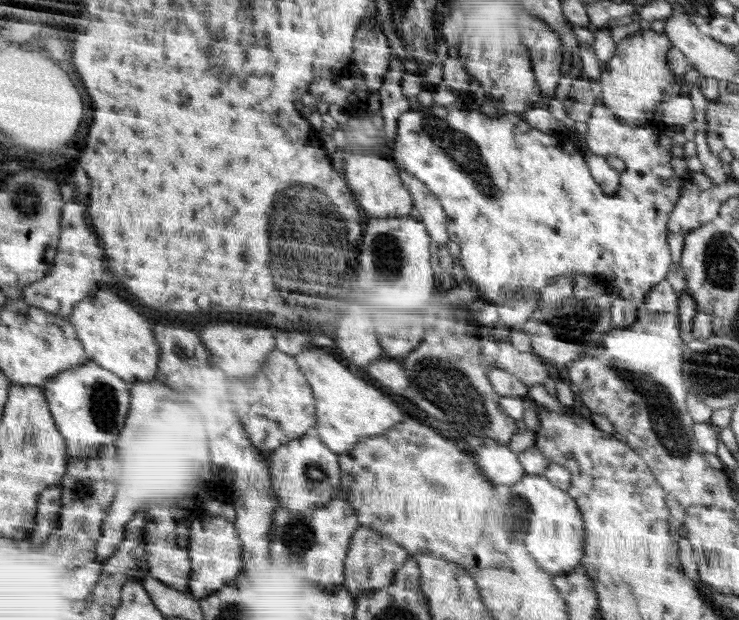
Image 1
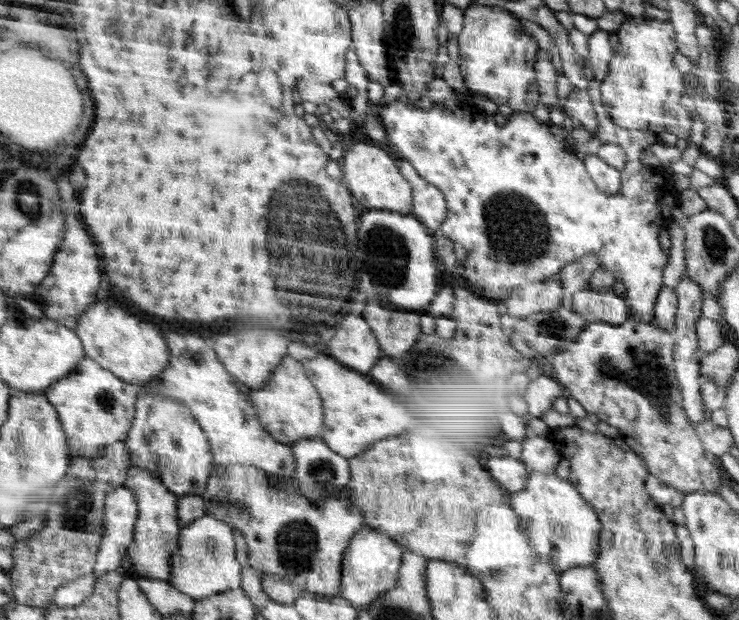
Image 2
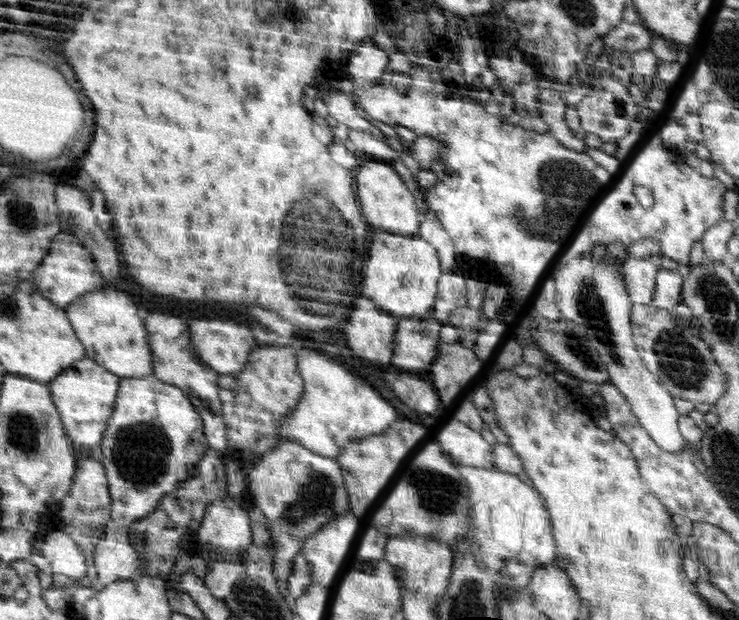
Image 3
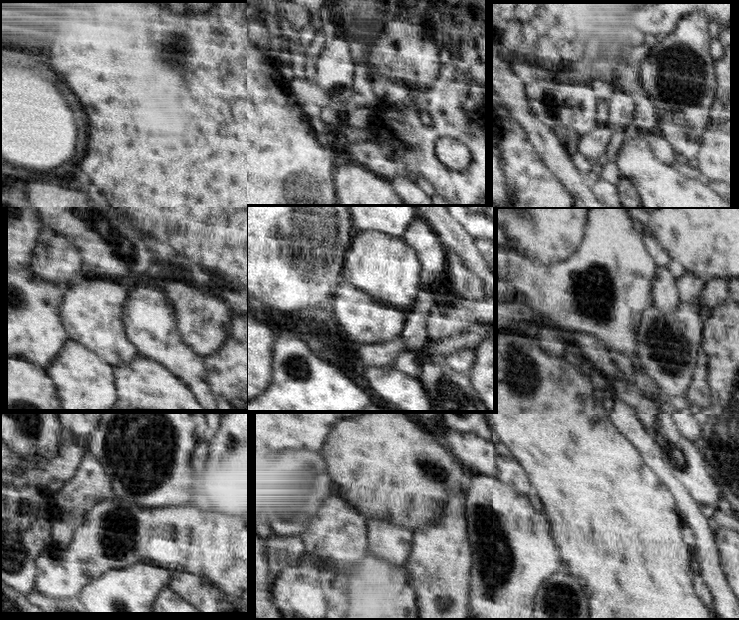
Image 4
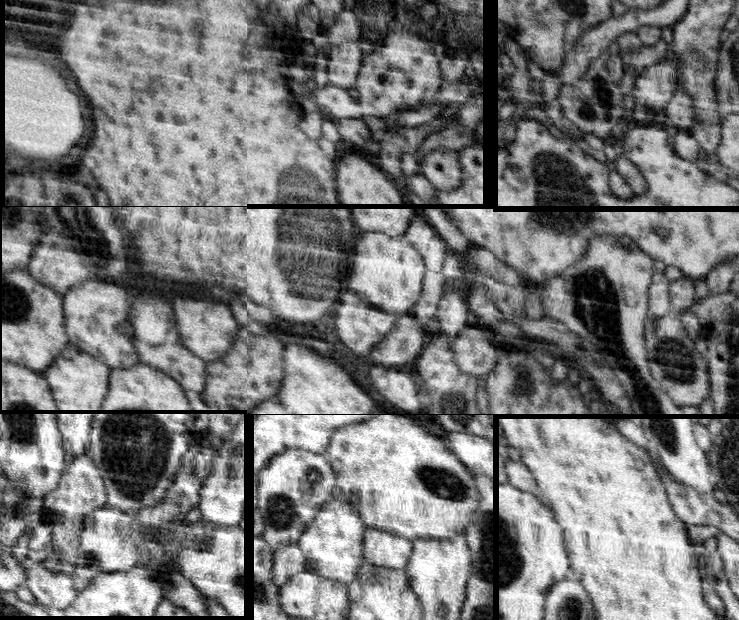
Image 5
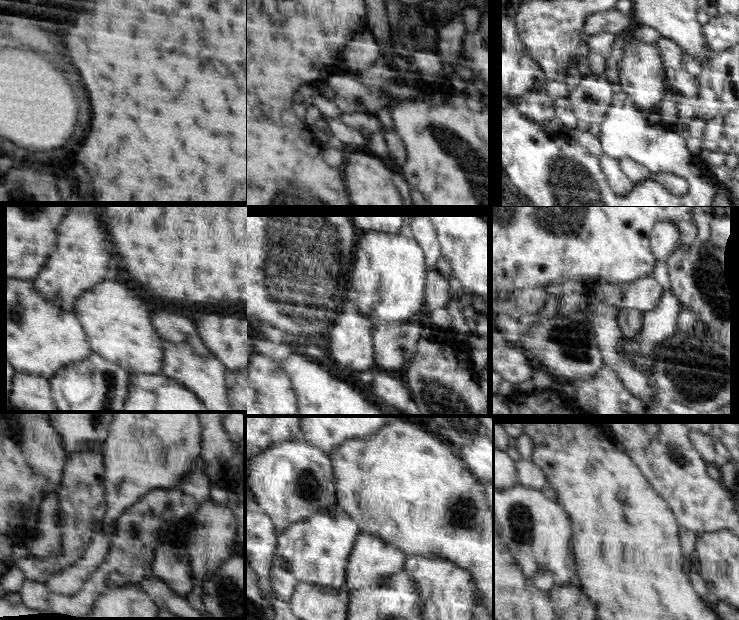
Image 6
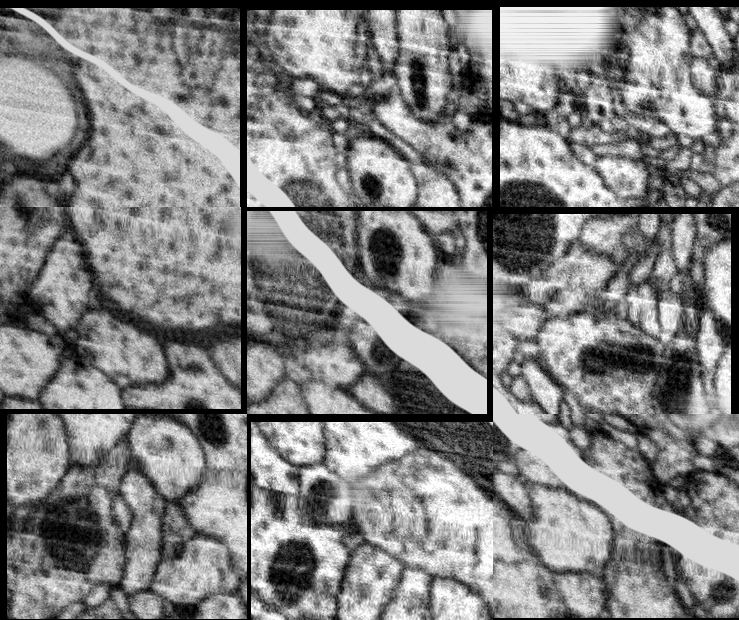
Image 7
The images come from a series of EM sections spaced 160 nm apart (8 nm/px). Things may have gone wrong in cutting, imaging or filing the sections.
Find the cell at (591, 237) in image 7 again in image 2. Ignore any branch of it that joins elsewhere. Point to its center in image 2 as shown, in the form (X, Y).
(575, 277)

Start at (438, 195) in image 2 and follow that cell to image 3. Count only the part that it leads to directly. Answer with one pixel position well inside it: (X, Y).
(434, 231)

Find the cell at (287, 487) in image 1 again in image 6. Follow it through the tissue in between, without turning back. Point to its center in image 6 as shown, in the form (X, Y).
(292, 481)

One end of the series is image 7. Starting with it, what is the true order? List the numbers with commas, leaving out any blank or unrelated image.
7, 2, 1, 6, 3, 5, 4

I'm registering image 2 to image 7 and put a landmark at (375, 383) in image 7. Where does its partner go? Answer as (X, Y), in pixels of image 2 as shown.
(392, 365)

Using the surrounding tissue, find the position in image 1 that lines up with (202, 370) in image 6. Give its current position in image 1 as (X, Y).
(195, 374)

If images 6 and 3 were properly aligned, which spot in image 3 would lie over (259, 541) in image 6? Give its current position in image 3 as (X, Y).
(272, 544)

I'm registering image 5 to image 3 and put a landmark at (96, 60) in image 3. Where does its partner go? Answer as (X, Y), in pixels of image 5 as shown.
(97, 57)

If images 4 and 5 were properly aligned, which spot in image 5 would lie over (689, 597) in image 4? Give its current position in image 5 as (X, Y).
(694, 604)

